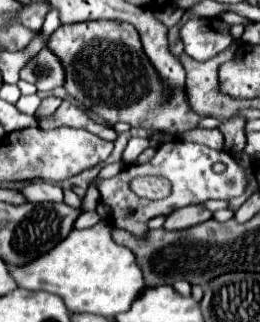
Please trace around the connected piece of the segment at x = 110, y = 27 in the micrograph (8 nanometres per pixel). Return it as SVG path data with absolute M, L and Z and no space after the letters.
M98 20L60 26L50 36L48 48L60 58L60 62L64 62L66 92L76 98L82 108L88 108L88 112L108 124L128 122L132 128L160 130L176 136L196 128L204 118L190 108L186 92L176 94L176 98L164 106L164 86L160 86L160 76L152 62L148 62L136 28L128 22Z

